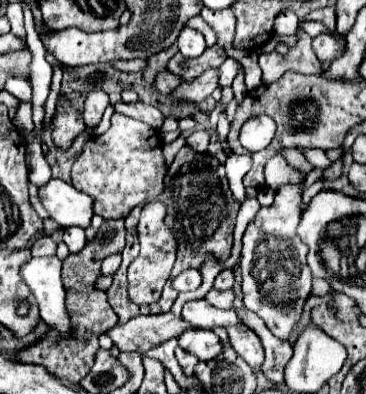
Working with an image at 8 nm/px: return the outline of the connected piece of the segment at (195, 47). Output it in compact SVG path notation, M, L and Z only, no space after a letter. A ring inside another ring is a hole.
M183 28L181 30L181 34L177 38L177 46L179 46L179 52L185 58L197 58L207 48L203 34L199 30L193 30L193 28Z

